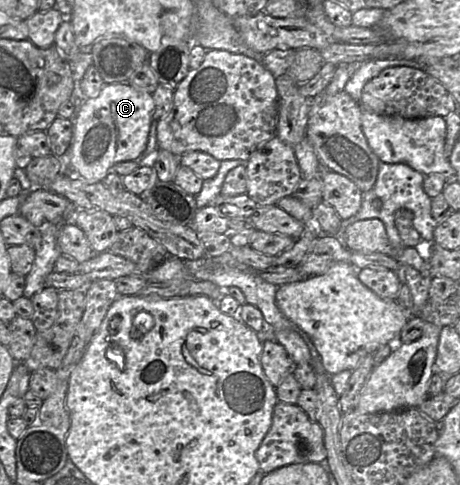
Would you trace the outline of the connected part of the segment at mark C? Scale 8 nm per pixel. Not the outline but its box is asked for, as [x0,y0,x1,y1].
[71,82,154,183]

